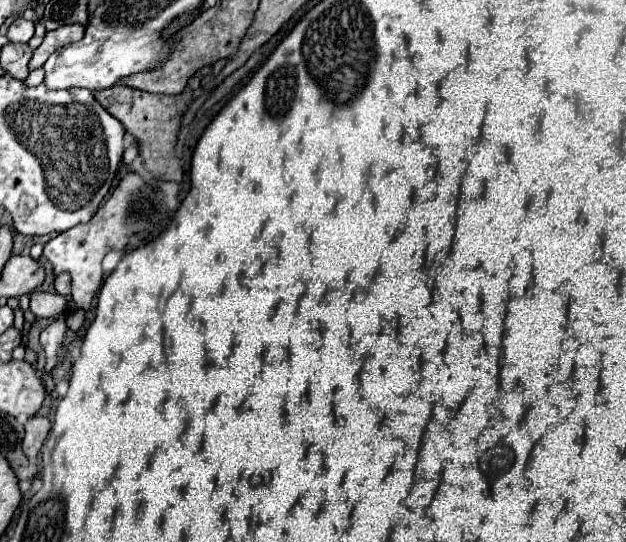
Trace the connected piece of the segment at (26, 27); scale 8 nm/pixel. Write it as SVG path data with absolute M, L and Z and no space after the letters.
M17 18L11 22L9 30L7 30L7 38L11 42L29 42L31 36L33 36L33 30L35 30L35 24L33 22L27 22L25 18Z

